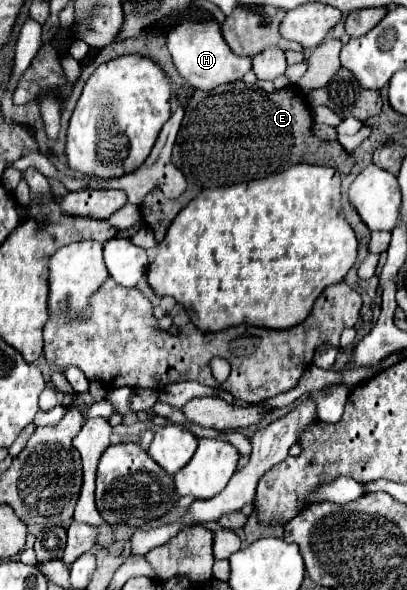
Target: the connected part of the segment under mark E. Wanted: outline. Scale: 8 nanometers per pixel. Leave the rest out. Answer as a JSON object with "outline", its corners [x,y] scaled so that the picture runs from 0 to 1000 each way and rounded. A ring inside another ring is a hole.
{"outline":[[[580,137],[526,154],[477,154],[423,256],[423,276],[452,293],[462,320],[437,337],[408,337],[388,317],[373,320],[344,347],[349,371],[378,392],[383,412],[393,412],[437,358],[496,320],[644,303],[693,293],[727,276],[821,283],[845,293],[850,266],[860,293],[870,263],[850,263],[830,239],[791,242],[767,229],[767,192],[732,151],[649,158],[639,147],[604,147],[595,137]]]}

